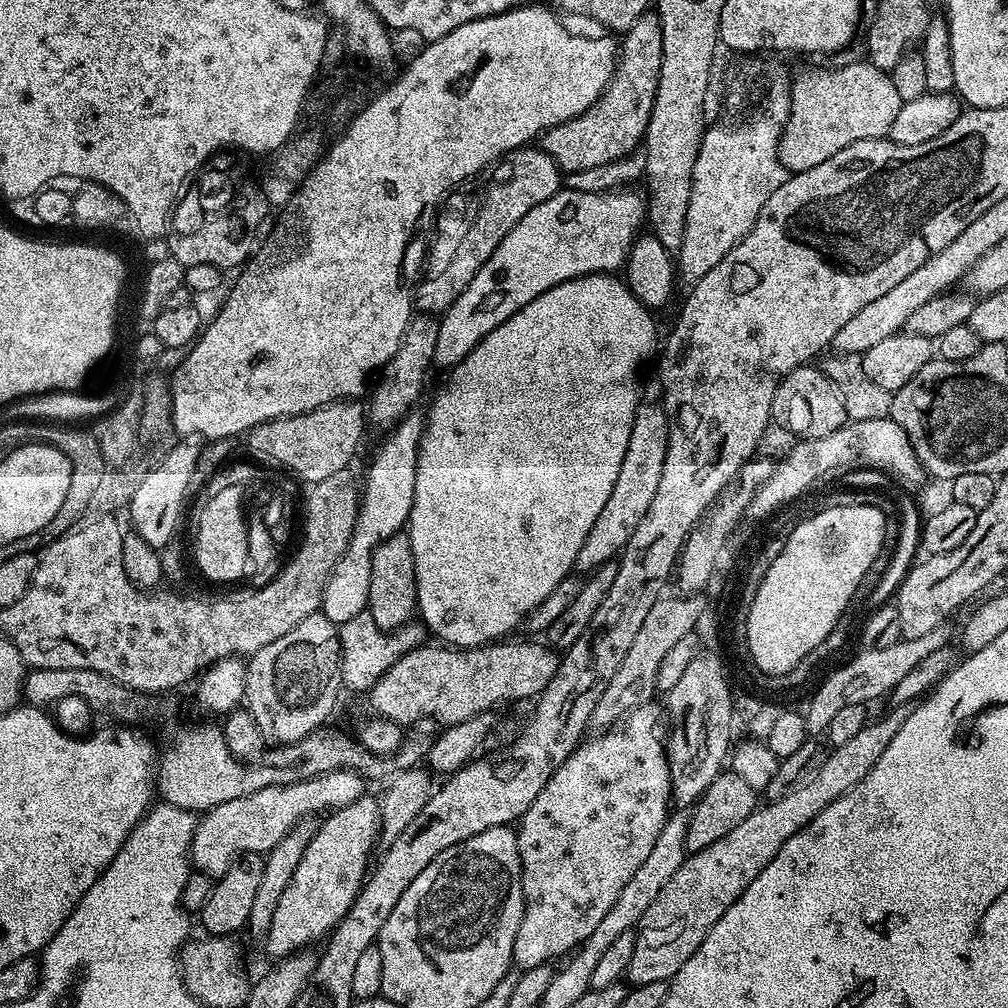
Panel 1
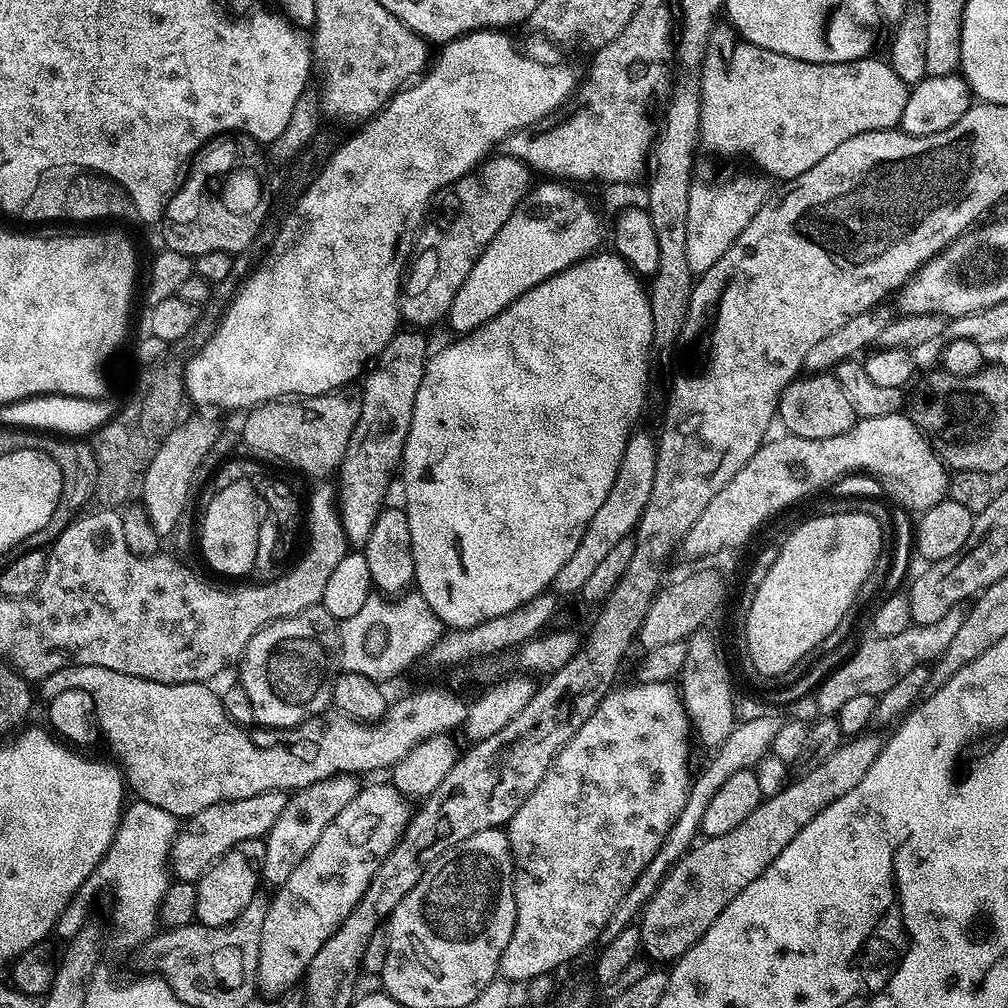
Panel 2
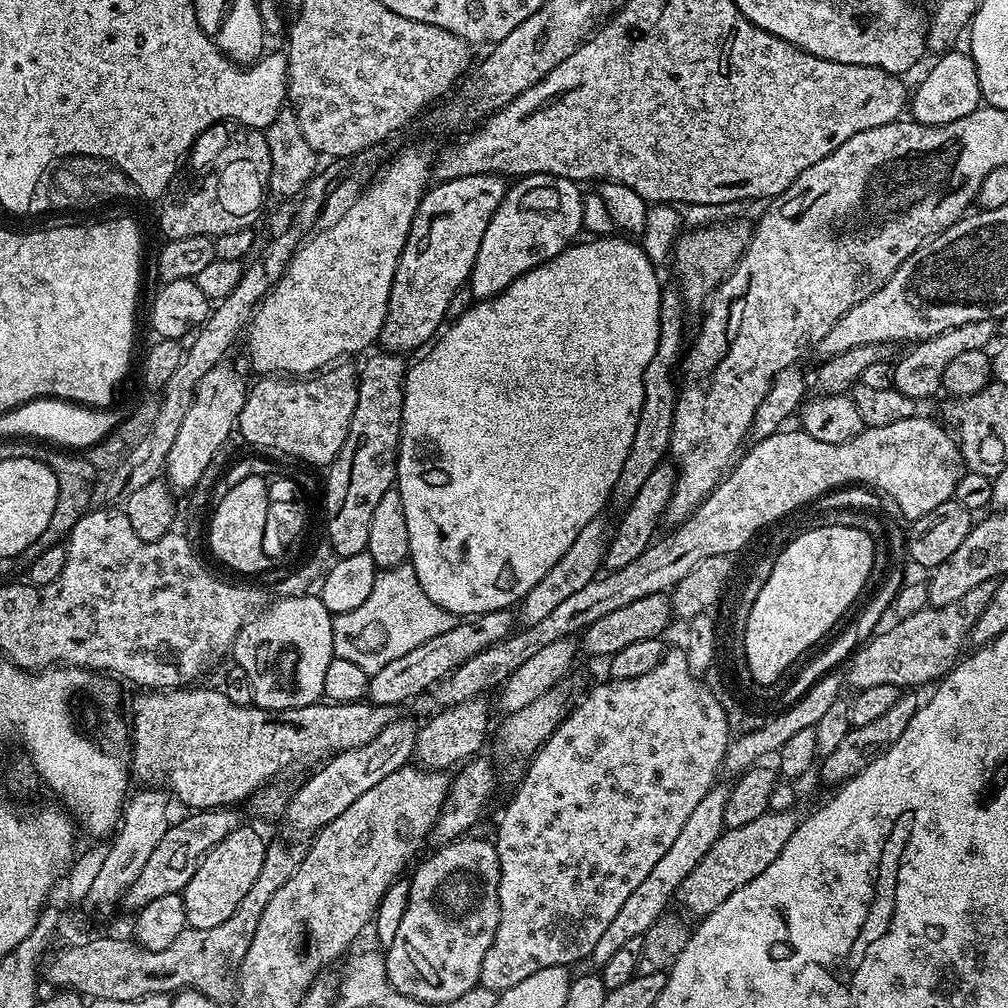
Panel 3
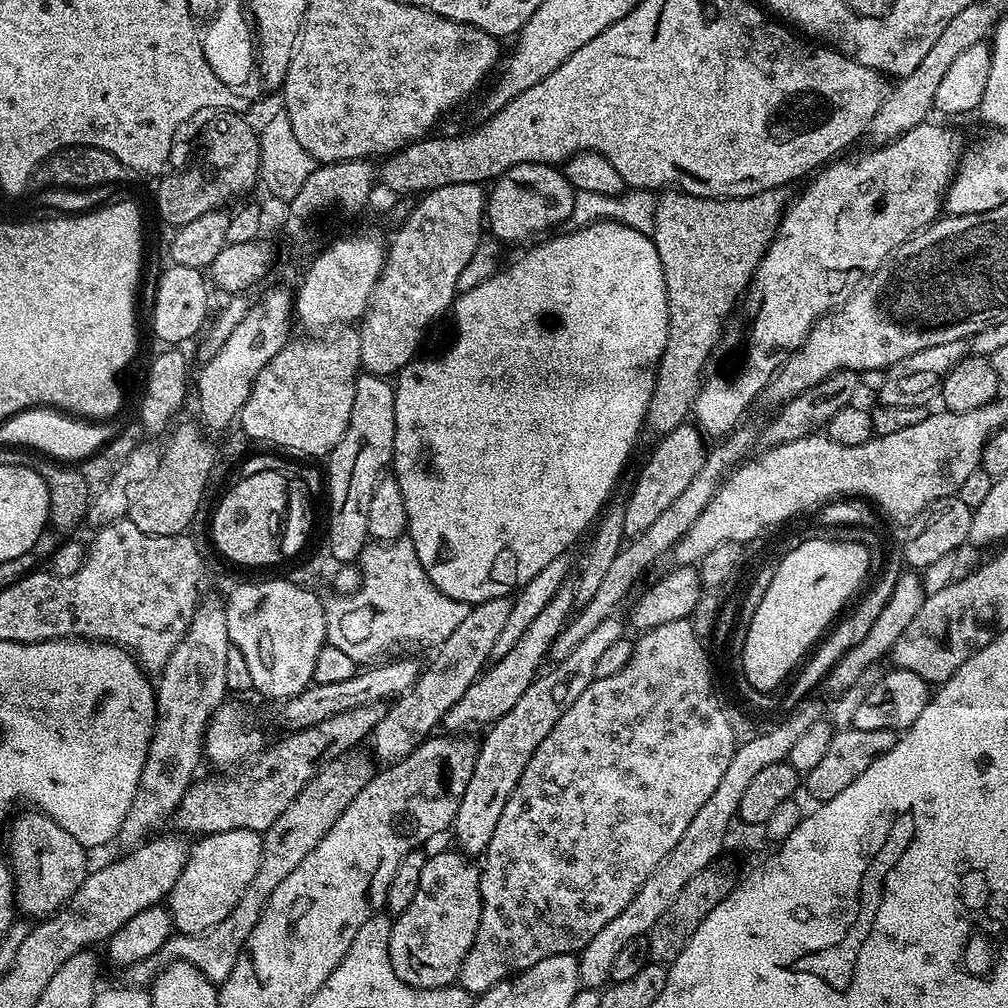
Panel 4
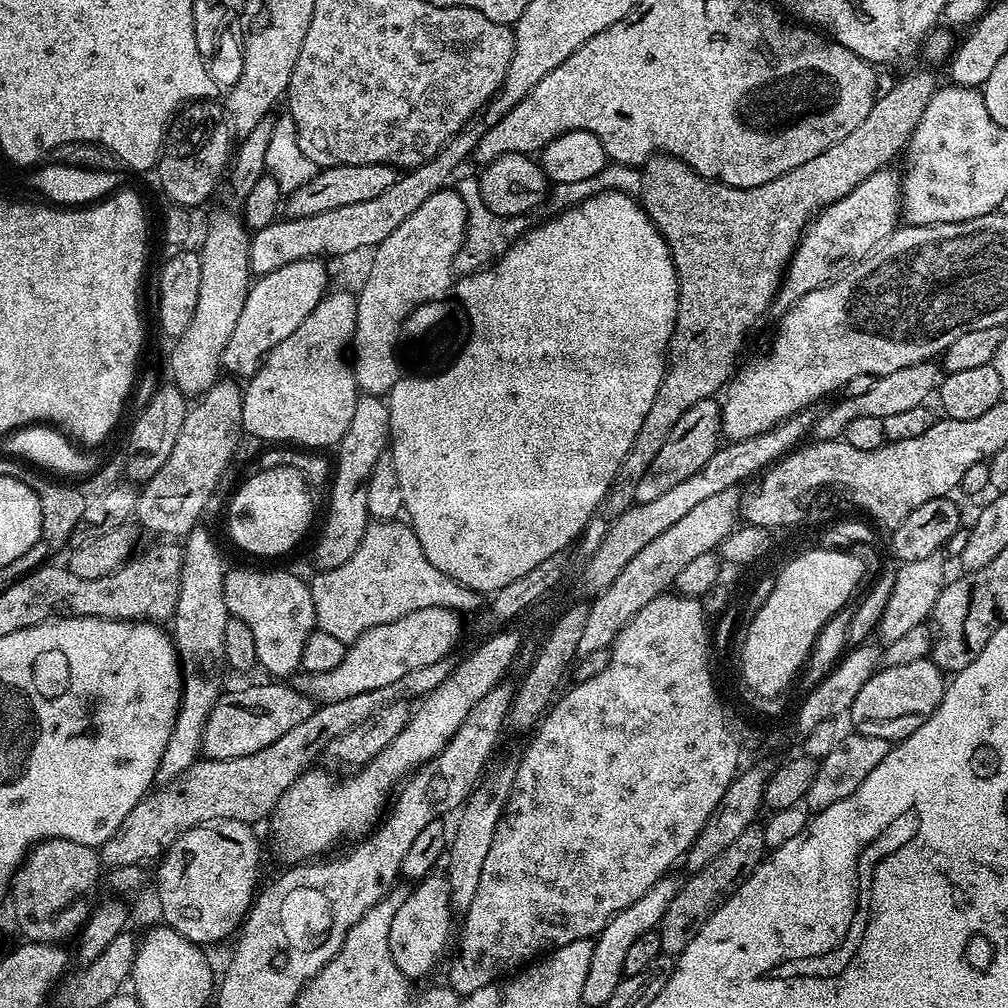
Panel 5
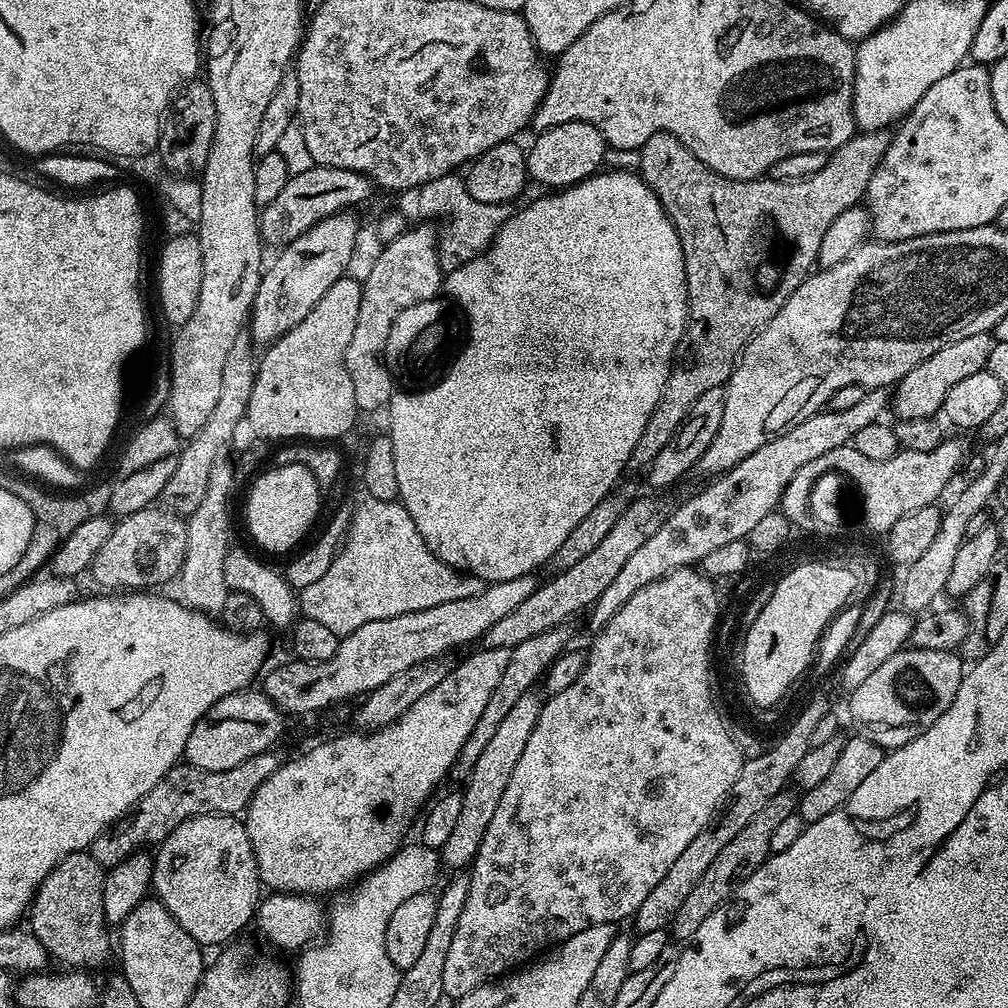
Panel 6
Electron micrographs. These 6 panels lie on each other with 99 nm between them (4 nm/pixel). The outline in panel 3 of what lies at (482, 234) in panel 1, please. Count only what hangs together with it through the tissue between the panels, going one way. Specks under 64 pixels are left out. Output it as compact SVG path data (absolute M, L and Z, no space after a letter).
M493 172L441 180L425 191L394 270L386 322L378 341L381 349L409 354L415 348L423 349L441 331L450 298L469 283L474 258L478 258L482 246L482 234L486 234L486 226L506 193L505 177Z

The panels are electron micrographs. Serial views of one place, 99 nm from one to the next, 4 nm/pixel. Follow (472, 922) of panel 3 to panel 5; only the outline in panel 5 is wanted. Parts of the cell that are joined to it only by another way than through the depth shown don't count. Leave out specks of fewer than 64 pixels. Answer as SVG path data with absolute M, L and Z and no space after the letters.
M429 874L425 876L409 891L407 898L402 902L402 906L398 906L398 914L394 914L394 922L390 922L390 934L388 935L390 954L394 958L394 966L398 966L398 970L402 970L402 974L406 978L411 977L412 972L416 976L424 976L427 972L434 971L436 963L443 958L448 943L450 943L450 948L454 940L454 924L452 928L454 913L450 902L448 878L444 874L436 875Z

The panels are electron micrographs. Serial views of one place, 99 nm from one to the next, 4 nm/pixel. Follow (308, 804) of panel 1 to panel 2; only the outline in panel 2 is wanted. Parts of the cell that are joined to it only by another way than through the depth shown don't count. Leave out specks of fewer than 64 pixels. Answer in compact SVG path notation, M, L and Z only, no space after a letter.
M263 792L254 794L254 798L223 800L187 817L172 840L171 875L176 880L199 881L208 867L215 864L231 848L239 848L240 844L247 840L267 837L274 822L278 822L278 814L282 814L288 798L289 793L286 792Z

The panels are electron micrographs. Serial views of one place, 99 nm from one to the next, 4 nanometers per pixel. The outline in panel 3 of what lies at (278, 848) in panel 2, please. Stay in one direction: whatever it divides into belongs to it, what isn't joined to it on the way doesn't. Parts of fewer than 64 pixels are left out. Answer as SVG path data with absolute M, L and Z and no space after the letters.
M397 718L391 720L374 738L370 738L370 742L345 752L337 752L323 761L313 771L317 772L297 792L291 793L286 813L289 826L296 832L315 834L334 822L334 818L338 818L338 814L342 814L342 810L350 807L357 798L362 798L366 790L378 786L382 778L394 774L394 770L405 767L413 759L417 731L417 721Z

